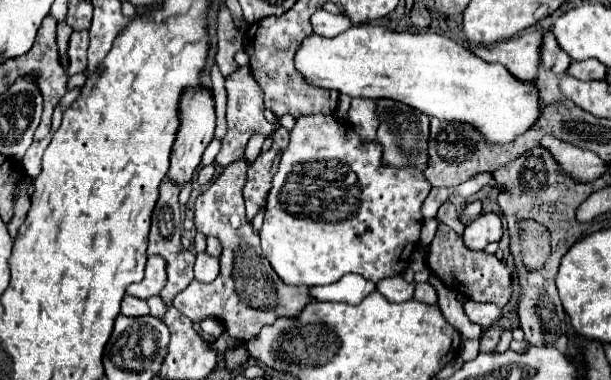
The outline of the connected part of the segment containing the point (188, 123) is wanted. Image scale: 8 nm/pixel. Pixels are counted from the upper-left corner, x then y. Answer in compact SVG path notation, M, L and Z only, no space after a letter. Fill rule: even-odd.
M194 86L194 88L186 88L182 98L180 98L180 106L178 106L178 116L180 116L180 128L172 146L172 156L170 156L170 178L172 182L184 186L196 166L202 160L202 154L206 150L206 146L210 144L210 140L214 138L214 130L216 130L216 108L214 108L214 94L210 88L204 86Z

